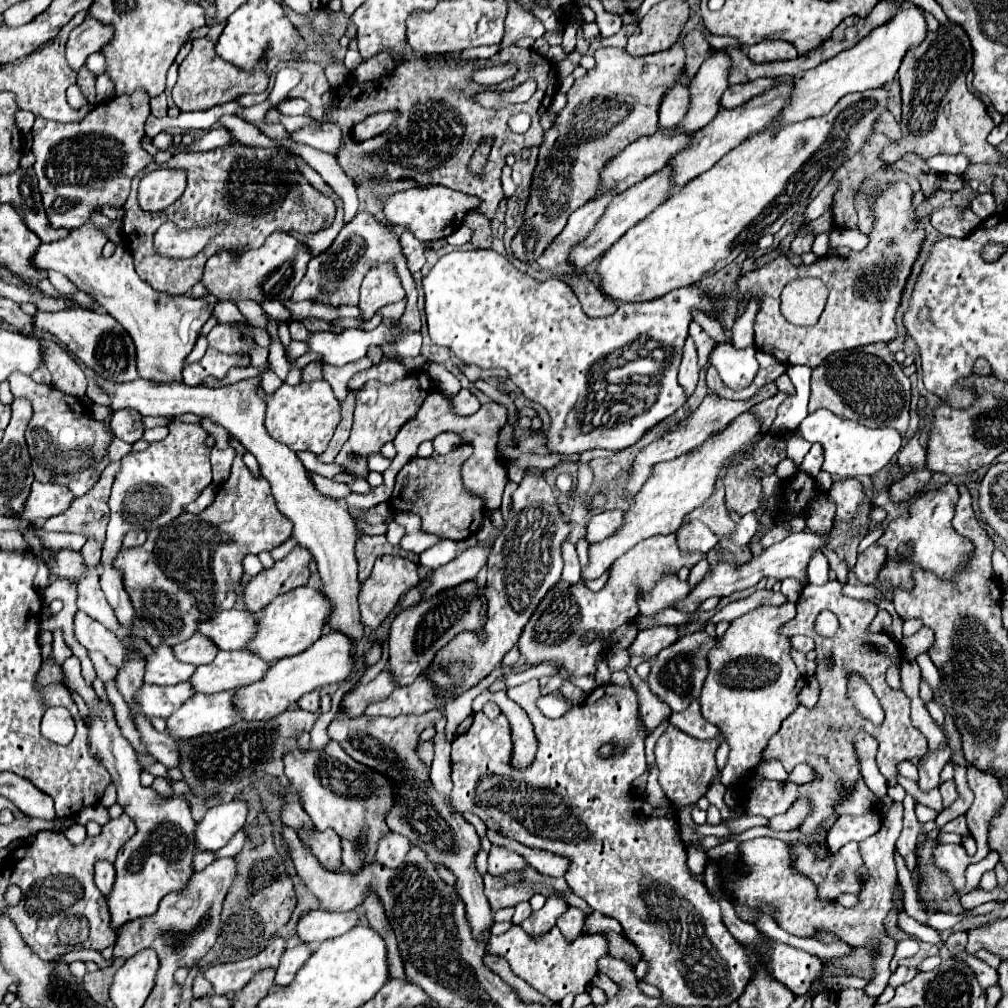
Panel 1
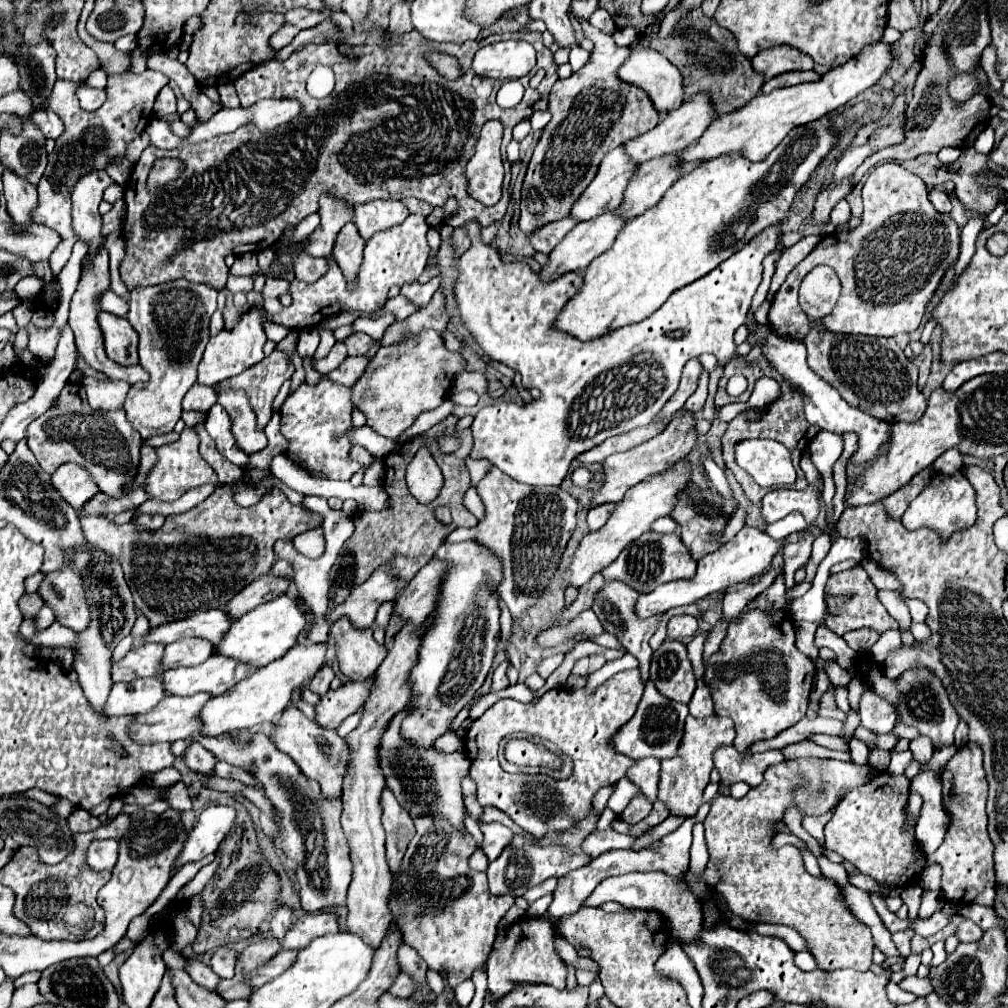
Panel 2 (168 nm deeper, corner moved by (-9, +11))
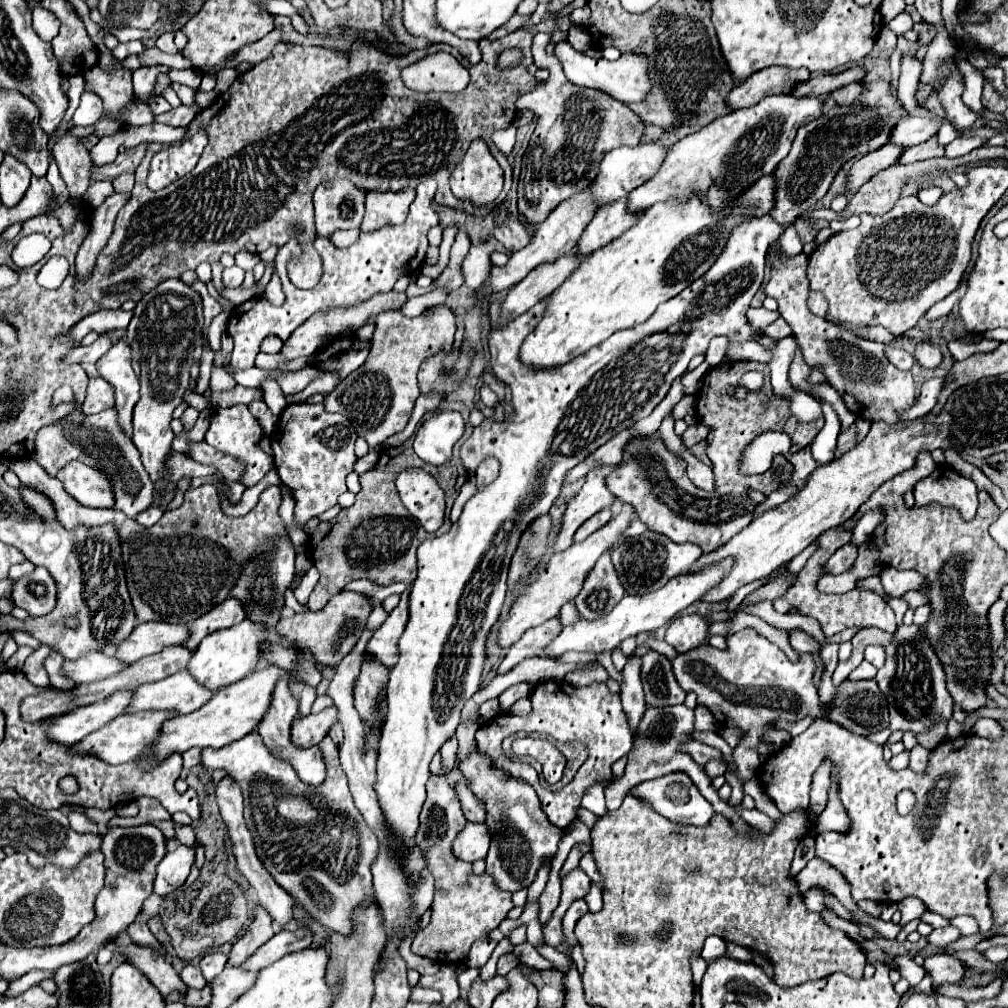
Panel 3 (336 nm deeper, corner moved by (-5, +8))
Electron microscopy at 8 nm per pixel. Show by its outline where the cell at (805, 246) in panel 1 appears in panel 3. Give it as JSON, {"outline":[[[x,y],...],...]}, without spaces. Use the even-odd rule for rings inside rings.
{"outline":[[[885,144],[879,150],[873,150],[873,152],[867,152],[865,156],[861,156],[849,170],[847,194],[845,196],[855,194],[871,176],[875,176],[877,172],[881,172],[881,170],[889,168],[891,164],[895,164],[899,154],[901,154],[901,150],[903,150],[901,146]]]}

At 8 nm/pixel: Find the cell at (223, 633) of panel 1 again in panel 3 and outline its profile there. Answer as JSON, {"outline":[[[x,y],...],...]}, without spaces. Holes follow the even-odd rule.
{"outline":[[[145,622],[137,624],[135,630],[127,640],[123,640],[117,648],[117,658],[133,664],[143,656],[157,654],[167,646],[185,644],[189,640],[189,626],[187,624],[167,624],[167,622]]]}

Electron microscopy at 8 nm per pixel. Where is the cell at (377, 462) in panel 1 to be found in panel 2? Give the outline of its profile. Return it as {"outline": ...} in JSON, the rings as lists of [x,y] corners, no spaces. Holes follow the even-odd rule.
{"outline":[[[321,377],[315,387],[303,383],[281,407],[281,435],[289,443],[285,455],[305,471],[319,471],[327,479],[351,479],[351,475],[361,469],[359,463],[349,459],[352,444],[349,436],[345,435],[353,426],[352,409],[349,387],[333,383],[327,377]]]}

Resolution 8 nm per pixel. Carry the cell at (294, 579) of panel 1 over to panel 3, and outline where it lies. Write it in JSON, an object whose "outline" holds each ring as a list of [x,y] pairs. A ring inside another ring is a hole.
{"outline":[[[229,596],[225,602],[217,604],[213,610],[209,610],[207,614],[203,614],[201,618],[197,618],[189,630],[191,630],[191,638],[185,642],[187,648],[197,648],[199,642],[213,634],[215,630],[221,630],[221,628],[229,628],[233,624],[239,624],[241,620],[247,618],[247,612],[245,612],[245,606],[241,604],[241,600]]]}

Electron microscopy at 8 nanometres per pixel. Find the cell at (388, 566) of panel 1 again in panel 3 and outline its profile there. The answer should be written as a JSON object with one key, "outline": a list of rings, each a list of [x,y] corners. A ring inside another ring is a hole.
{"outline":[[[339,592],[319,612],[303,612],[303,614],[295,614],[293,618],[283,618],[277,622],[275,628],[277,628],[279,636],[287,638],[289,644],[293,644],[301,650],[309,650],[311,654],[315,654],[315,658],[321,664],[333,666],[333,664],[341,662],[343,656],[353,650],[361,632],[365,630],[365,622],[367,622],[367,616],[371,614],[371,610],[373,610],[373,600],[367,594]]]}

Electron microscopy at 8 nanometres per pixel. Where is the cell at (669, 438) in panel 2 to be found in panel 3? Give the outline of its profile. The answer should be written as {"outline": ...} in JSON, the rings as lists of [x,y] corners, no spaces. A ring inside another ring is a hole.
{"outline":[[[617,466],[593,468],[587,474],[587,482],[579,490],[579,494],[567,502],[567,510],[563,514],[563,528],[555,542],[555,552],[563,552],[573,544],[573,536],[575,536],[577,528],[587,518],[591,518],[601,508],[609,508],[613,502],[617,502],[617,496],[613,496],[609,492],[609,488],[605,488],[605,476],[609,476],[609,472],[613,472],[613,468],[617,468]]]}

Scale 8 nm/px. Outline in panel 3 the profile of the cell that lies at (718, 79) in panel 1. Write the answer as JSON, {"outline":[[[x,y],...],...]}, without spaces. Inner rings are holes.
{"outline":[[[659,140],[659,142],[637,144],[637,146],[633,146],[633,148],[621,146],[621,148],[611,150],[611,152],[603,158],[603,162],[601,162],[601,166],[599,166],[599,174],[597,174],[597,178],[595,178],[593,194],[595,194],[597,206],[603,206],[603,204],[613,202],[613,200],[617,200],[617,198],[623,198],[623,196],[627,196],[633,188],[641,186],[645,180],[649,180],[649,178],[657,172],[657,168],[661,168],[661,164],[663,164],[663,160],[665,160],[667,154],[669,154],[669,148],[665,148],[665,146],[661,144],[661,140]]]}

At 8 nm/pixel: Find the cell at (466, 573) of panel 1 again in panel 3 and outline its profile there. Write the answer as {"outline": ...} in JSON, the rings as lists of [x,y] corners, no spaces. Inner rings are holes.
{"outline":[[[409,588],[401,594],[397,608],[393,608],[393,612],[387,616],[387,620],[381,624],[381,628],[375,630],[375,634],[371,636],[371,640],[367,644],[367,652],[389,668],[393,664],[397,664],[397,660],[399,660],[397,642],[401,638],[401,632],[405,630],[405,624],[409,622],[409,604],[407,602],[409,602]]]}

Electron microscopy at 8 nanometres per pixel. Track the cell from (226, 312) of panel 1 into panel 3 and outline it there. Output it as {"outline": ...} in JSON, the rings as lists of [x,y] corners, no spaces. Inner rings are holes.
{"outline":[[[267,336],[261,344],[261,352],[267,352],[267,354],[277,354],[283,346],[283,340],[279,336]]]}

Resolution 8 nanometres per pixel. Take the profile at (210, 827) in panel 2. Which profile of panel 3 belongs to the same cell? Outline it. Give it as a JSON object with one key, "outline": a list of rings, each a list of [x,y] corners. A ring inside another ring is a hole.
{"outline":[[[197,844],[193,846],[177,846],[177,850],[167,852],[167,856],[157,866],[157,878],[155,878],[155,892],[159,896],[169,896],[173,890],[177,890],[189,876],[191,866],[195,862]]]}

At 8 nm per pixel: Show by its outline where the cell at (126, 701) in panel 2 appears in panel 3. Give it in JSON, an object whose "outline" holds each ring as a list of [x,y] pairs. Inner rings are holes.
{"outline":[[[115,692],[113,696],[107,696],[105,700],[99,700],[97,704],[89,704],[85,708],[77,708],[73,712],[67,712],[49,728],[49,736],[61,744],[77,744],[87,734],[95,732],[97,728],[103,728],[109,720],[123,714],[133,700],[133,692]]]}

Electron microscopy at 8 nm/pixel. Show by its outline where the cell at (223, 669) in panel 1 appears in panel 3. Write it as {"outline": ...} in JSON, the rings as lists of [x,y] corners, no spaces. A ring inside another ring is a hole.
{"outline":[[[181,670],[173,676],[137,688],[127,712],[177,710],[179,714],[189,714],[201,708],[211,696],[213,692],[199,684],[193,674]]]}

